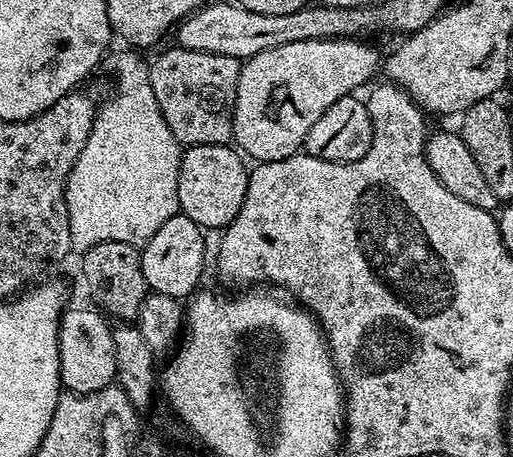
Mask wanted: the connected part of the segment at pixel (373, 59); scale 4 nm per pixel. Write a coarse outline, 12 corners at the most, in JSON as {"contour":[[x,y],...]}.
{"contour":[[355,37],[247,58],[232,109],[255,162],[301,152],[338,99],[381,68]]}

